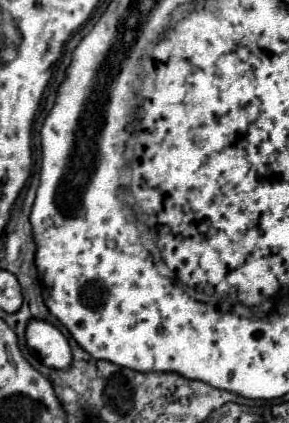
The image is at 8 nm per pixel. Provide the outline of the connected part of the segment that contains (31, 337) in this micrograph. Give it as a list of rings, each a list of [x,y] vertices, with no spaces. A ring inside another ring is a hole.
[[[32,318],[28,322],[28,326],[26,326],[26,346],[30,350],[34,350],[38,354],[38,358],[50,368],[64,370],[72,362],[68,340],[64,338],[64,334],[56,326],[52,326],[44,320]]]

